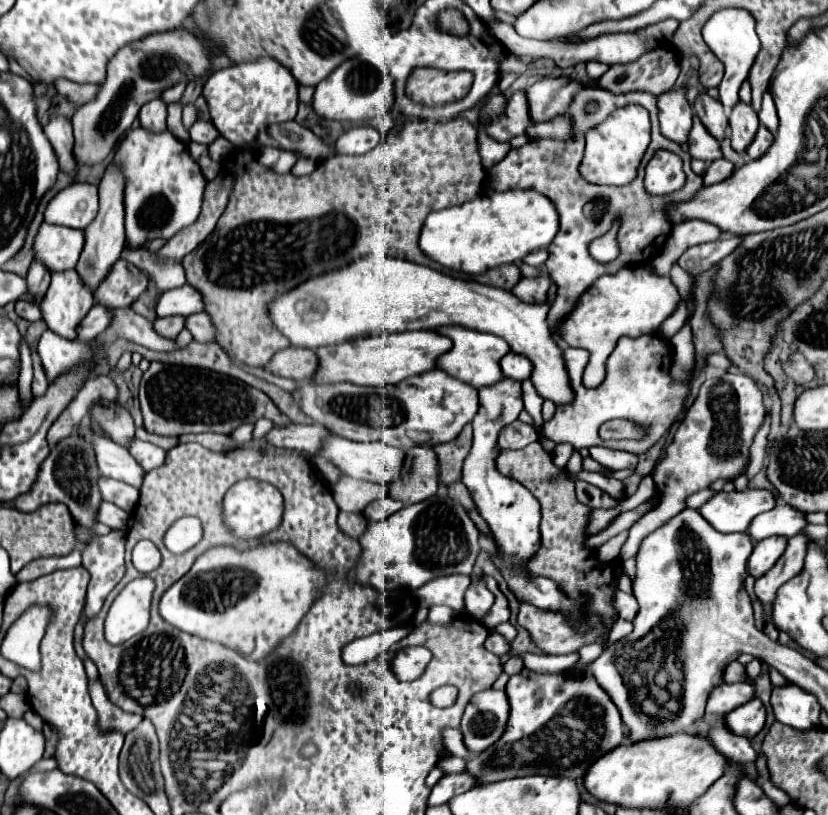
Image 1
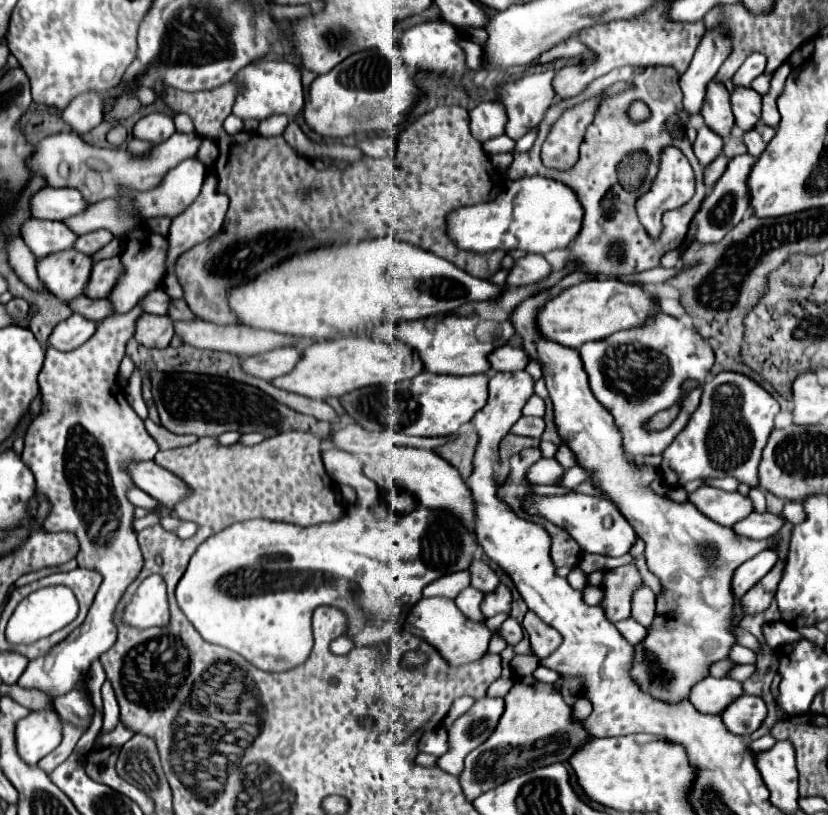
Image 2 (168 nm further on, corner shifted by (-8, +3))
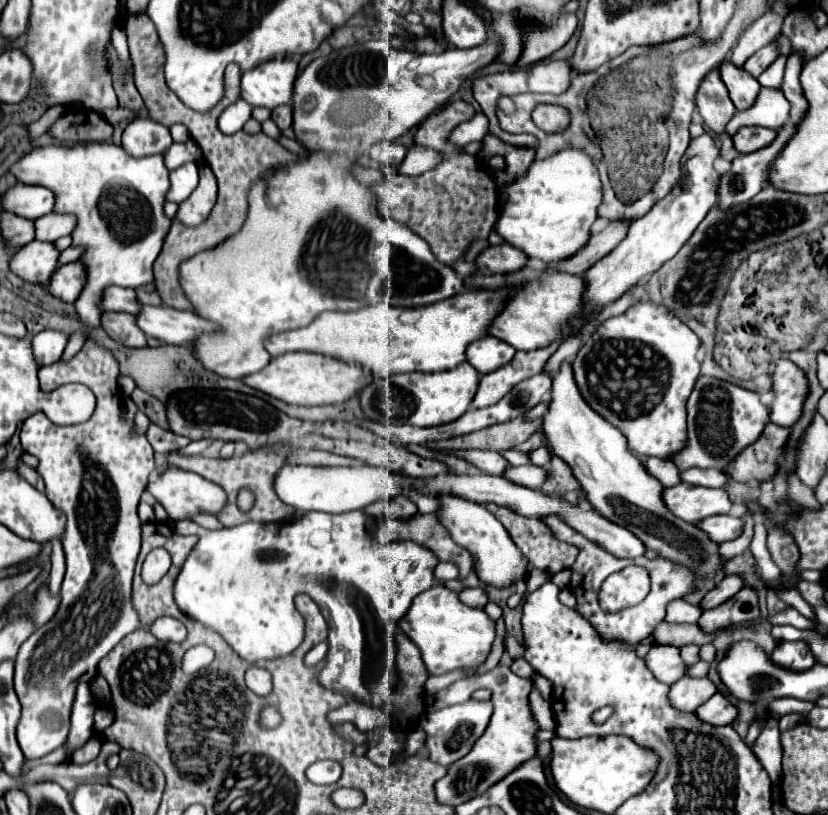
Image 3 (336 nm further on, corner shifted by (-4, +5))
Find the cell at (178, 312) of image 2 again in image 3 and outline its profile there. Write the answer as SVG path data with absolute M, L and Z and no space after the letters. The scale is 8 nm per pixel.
M148 283L144 287L136 287L136 295L138 295L140 303L144 303L144 305L162 305L160 297L156 295L154 283Z

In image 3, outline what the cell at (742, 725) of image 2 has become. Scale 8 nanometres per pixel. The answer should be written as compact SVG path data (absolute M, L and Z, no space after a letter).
M720 693L712 695L706 703L702 703L694 715L710 725L730 725L738 717L738 709Z

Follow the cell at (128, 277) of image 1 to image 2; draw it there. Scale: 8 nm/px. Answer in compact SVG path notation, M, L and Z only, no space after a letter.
M120 257L96 261L92 269L92 277L86 285L86 295L92 299L106 299L122 275L124 275L124 267L120 263Z

